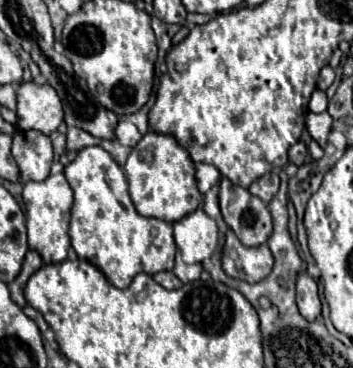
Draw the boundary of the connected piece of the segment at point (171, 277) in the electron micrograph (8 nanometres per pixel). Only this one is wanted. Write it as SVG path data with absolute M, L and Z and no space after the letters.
M158 272L158 274L154 274L152 278L154 278L160 286L164 286L164 288L168 288L168 290L174 290L174 288L180 288L180 286L182 286L182 282L176 278L174 272Z

